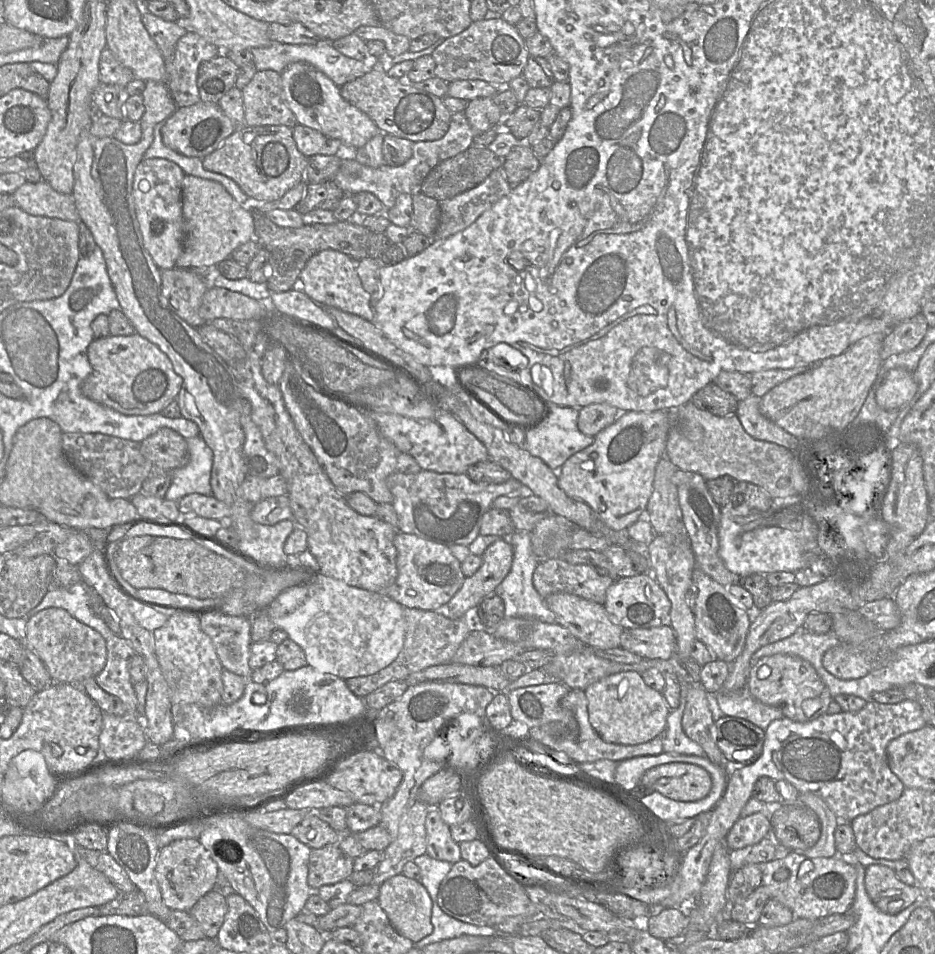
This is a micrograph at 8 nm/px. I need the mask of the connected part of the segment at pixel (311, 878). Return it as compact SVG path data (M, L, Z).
M338 844L312 849L309 857L308 884L313 891L349 879L354 859L344 853Z

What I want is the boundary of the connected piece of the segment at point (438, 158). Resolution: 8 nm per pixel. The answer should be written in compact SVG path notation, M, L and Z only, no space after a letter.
M464 112L452 113L447 133L435 141L414 142L413 154L404 164L400 166L384 164L379 167L370 167L359 163L350 153L344 152L333 181L346 195L355 195L359 192L374 194L383 203L386 211L394 206L396 198L400 194L405 193L413 196L421 192L422 183L430 170L440 162L452 158L472 146L475 135L476 133L474 133Z

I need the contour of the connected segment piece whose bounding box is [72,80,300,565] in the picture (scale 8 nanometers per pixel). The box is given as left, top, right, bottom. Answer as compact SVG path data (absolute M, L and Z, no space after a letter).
M149 80L145 83L142 93L144 114L139 121L141 140L128 145L113 136L96 137L85 129L76 148L72 196L81 220L103 251L107 273L120 309L136 333L157 345L171 360L175 372L183 378L177 397L181 415L198 425L200 436L213 451L210 480L212 495L231 510L226 522L238 536L236 546L268 564L297 565L300 563L296 557L289 557L284 552L284 544L296 527L293 519L272 526L258 524L250 515L254 504L236 495L248 474L243 457L245 434L240 423L242 395L233 368L202 339L197 328L183 320L171 307L162 294L161 269L144 247L133 200L134 172L153 141L155 125L164 122L177 108L164 82Z

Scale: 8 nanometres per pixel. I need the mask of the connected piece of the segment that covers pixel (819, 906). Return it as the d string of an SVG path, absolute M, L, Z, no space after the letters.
M788 852L785 857L759 864L762 869L762 885L770 891L770 898L789 908L795 918L817 920L833 914L850 911L856 894L856 868L841 857L813 858L814 869L802 877L798 871L807 858L802 852Z

